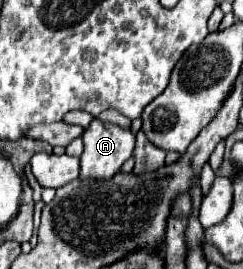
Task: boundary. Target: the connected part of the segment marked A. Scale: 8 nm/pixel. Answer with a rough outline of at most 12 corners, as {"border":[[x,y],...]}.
{"border":[[93,119],[79,179],[111,179],[133,155],[129,129]]}

